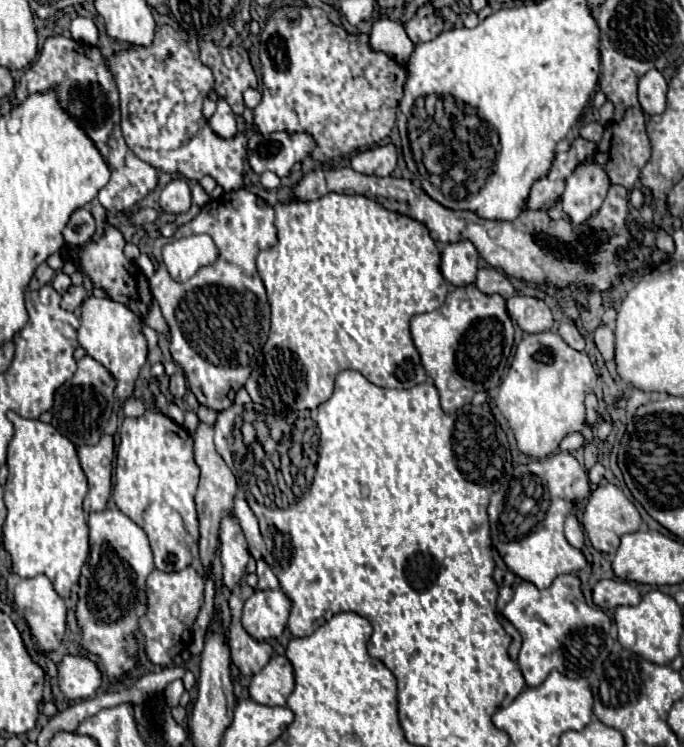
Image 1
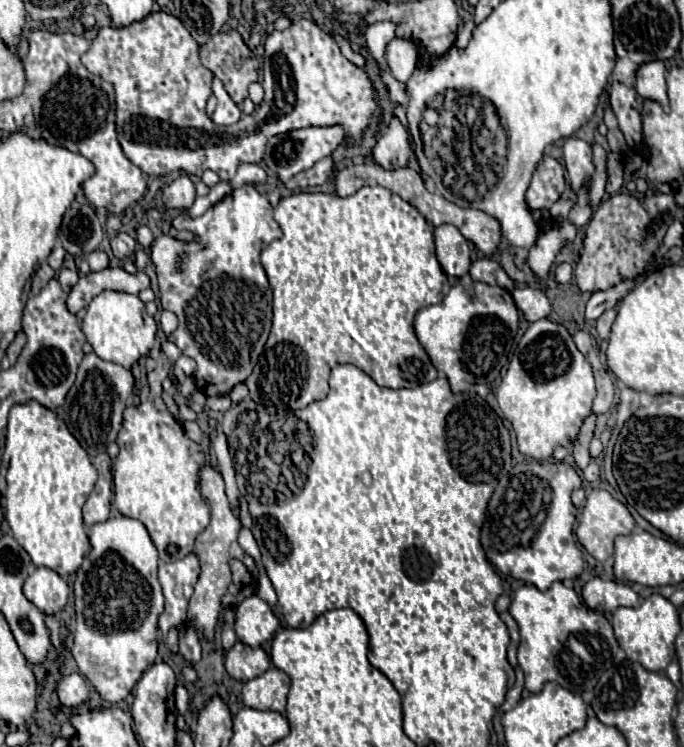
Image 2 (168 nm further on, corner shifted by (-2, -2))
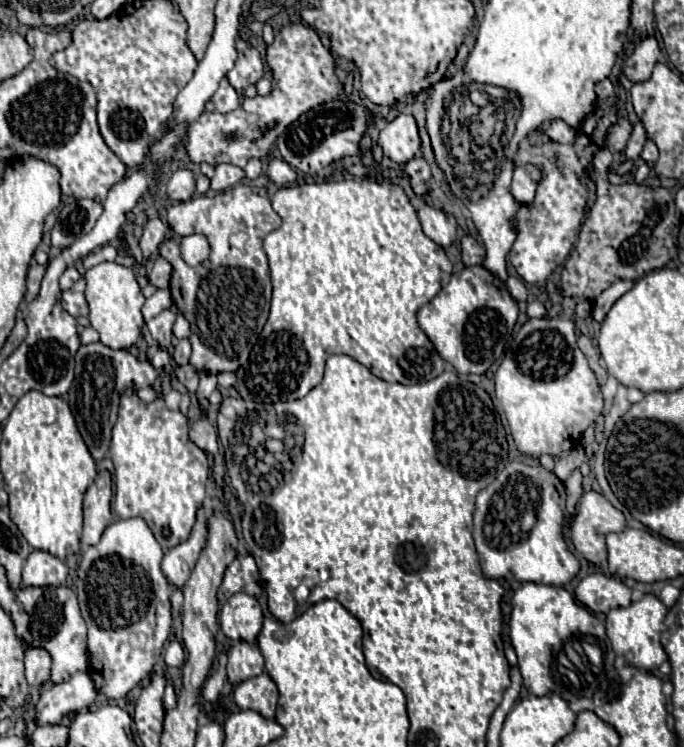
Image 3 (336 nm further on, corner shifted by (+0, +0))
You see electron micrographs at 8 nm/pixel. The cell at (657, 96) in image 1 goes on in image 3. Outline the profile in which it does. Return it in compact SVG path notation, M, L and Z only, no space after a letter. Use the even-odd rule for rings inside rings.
M644 38L642 42L636 44L634 52L624 62L624 70L626 70L624 74L632 82L648 80L652 76L656 62L658 62L658 56L660 56L660 46L658 46L656 38Z

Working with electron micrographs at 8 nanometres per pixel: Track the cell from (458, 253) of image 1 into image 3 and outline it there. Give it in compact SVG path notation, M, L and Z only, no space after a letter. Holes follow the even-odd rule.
M422 206L418 210L420 222L422 222L422 230L424 234L434 240L438 246L442 246L444 250L448 246L452 246L456 242L456 220L450 214L444 214L440 208L434 206Z

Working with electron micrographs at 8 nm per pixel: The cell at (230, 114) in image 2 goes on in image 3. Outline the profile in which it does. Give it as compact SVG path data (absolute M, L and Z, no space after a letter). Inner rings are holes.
M224 78L216 90L216 94L212 96L212 102L216 106L216 112L222 112L222 114L228 114L228 112L234 112L238 108L238 94L236 90L228 84L228 80Z

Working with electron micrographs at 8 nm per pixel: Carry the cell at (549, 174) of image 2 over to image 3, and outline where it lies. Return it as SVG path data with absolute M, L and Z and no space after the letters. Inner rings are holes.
M532 164L518 166L514 170L514 180L512 180L514 198L522 204L530 204L530 200L534 200L534 192L538 188L540 178L542 178L542 170L538 166Z

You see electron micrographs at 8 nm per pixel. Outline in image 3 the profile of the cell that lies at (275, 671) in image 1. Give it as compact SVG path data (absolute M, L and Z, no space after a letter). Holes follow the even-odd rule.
M268 672L240 682L234 688L234 702L240 710L256 710L264 718L274 718L278 708L278 686Z

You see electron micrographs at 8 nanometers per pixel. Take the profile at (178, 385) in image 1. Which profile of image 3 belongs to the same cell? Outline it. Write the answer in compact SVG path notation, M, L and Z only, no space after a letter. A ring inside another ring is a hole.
M184 338L184 340L180 340L180 342L176 344L172 358L174 358L174 362L176 362L178 366L184 366L184 364L188 364L190 352L192 352L192 350L190 350L190 342Z

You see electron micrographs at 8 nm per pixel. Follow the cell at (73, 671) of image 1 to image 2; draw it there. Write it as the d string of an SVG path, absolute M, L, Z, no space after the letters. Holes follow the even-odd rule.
M70 674L70 676L64 676L60 682L58 682L58 698L60 698L60 704L62 706L68 706L68 708L76 708L80 704L84 704L88 700L88 686L86 686L86 680L80 676L80 674Z

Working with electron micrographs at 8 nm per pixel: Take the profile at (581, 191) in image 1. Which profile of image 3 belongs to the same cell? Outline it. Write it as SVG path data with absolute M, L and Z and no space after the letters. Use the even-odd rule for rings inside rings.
M554 120L546 126L546 134L560 144L574 144L576 142L576 130L570 128L566 122L562 120Z

